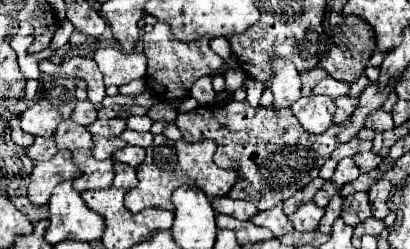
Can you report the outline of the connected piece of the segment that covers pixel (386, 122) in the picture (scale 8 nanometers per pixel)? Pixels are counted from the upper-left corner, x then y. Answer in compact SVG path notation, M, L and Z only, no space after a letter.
M384 109L372 111L372 113L366 117L366 127L374 129L374 131L378 131L378 133L394 127L394 123L392 123L392 113L388 113L388 111L384 111Z

